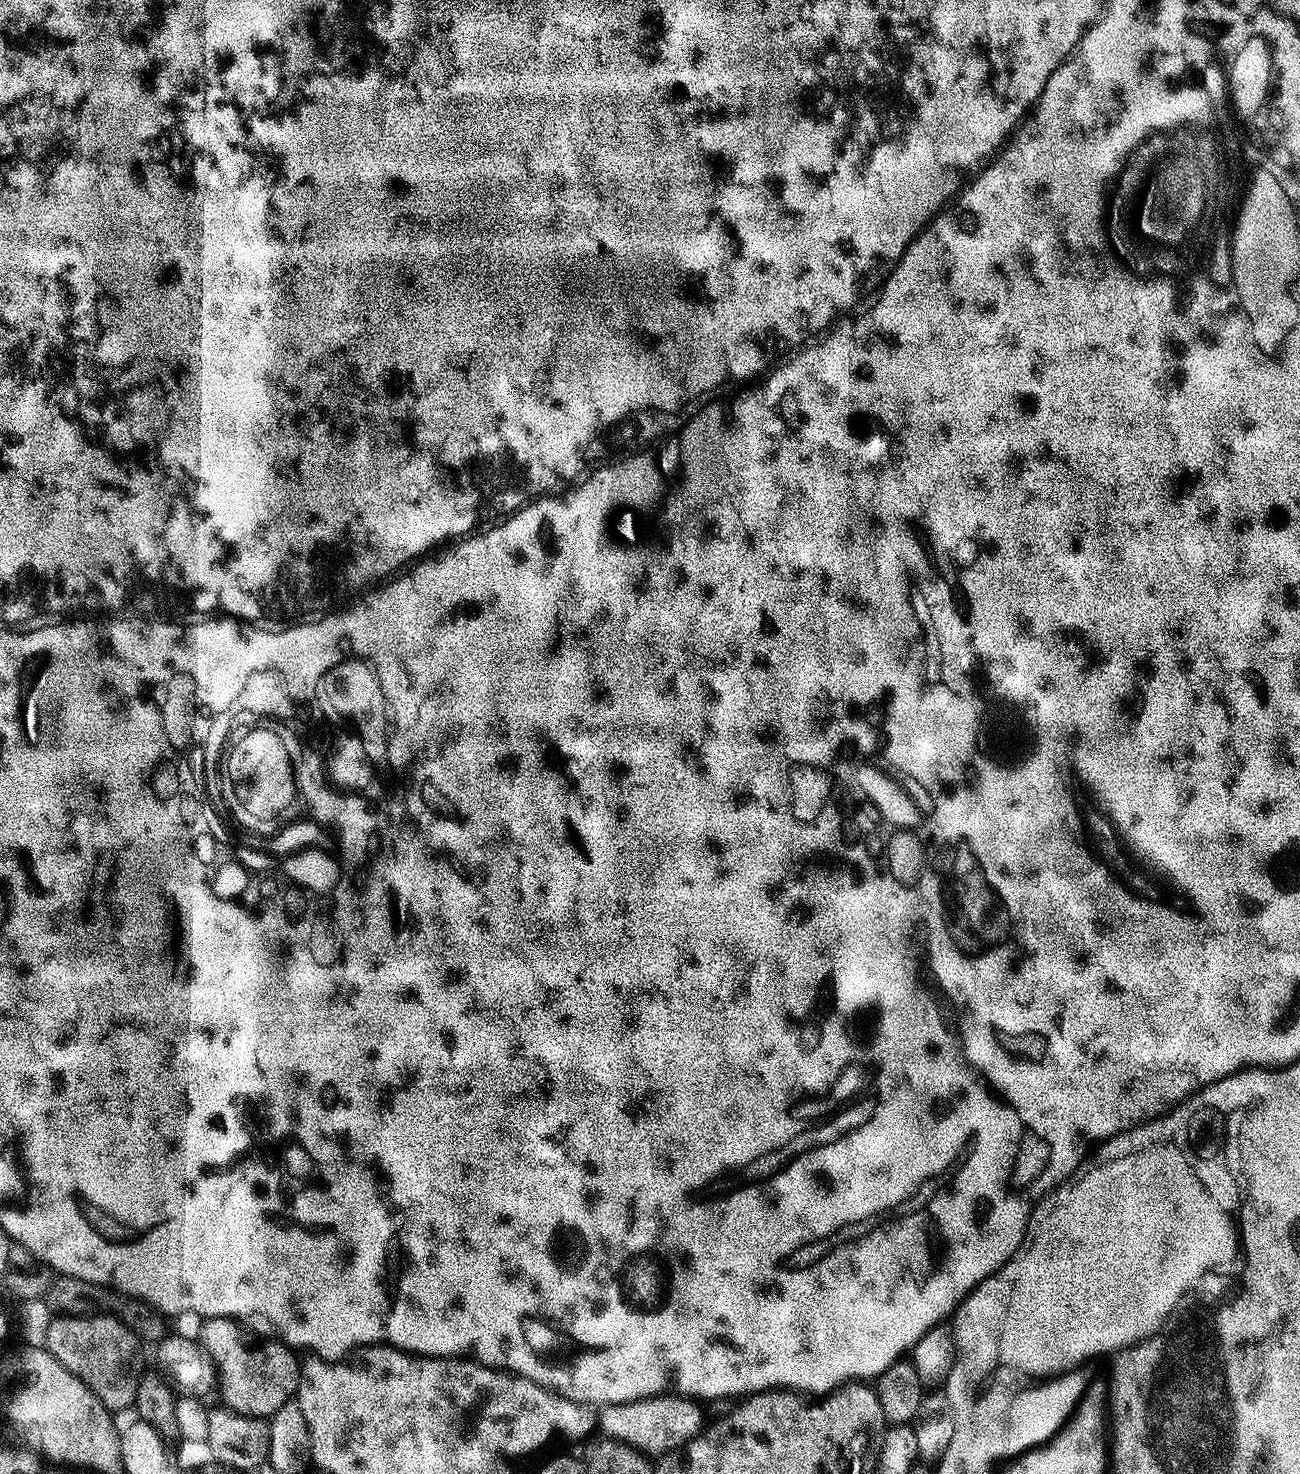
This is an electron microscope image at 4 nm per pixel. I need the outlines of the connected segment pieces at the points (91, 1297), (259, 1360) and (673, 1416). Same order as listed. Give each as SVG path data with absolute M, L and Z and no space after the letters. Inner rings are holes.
M57 1275L46 1293L46 1299L53 1313L61 1316L98 1316L111 1314L121 1320L132 1333L145 1345L155 1346L169 1335L170 1328L165 1313L152 1308L144 1300L135 1300L133 1296L123 1295L102 1284L86 1282L82 1278Z
M209 1316L201 1324L198 1343L216 1368L227 1407L247 1416L270 1418L299 1393L302 1364L289 1345L276 1338L259 1340L231 1316Z
M665 1394L651 1396L645 1400L635 1400L630 1404L606 1404L599 1409L599 1431L604 1431L605 1437L620 1440L624 1444L634 1446L649 1458L663 1458L677 1450L683 1449L685 1444L690 1443L694 1437L700 1435L705 1427L704 1412L701 1405L695 1399L679 1394Z

